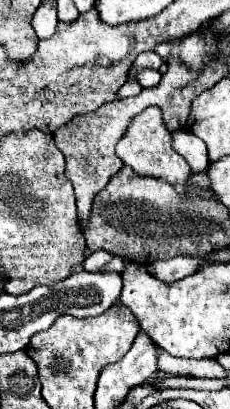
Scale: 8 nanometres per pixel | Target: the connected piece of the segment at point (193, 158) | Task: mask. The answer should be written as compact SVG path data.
M178 129L176 133L172 133L172 139L172 147L186 159L194 173L200 173L208 167L208 149L202 139L198 139L194 133L188 133L186 129Z

